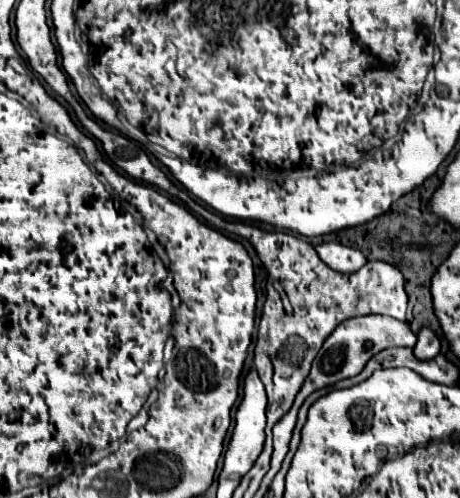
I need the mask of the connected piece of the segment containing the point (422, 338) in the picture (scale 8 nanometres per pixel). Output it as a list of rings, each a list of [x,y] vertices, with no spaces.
[[[423,327],[417,335],[417,345],[413,347],[413,353],[417,359],[421,361],[429,361],[433,357],[437,357],[441,351],[441,339],[435,331],[431,331],[429,327]]]

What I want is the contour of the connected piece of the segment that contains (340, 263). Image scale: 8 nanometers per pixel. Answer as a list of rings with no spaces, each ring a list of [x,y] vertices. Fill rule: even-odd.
[[[323,243],[323,245],[317,245],[315,249],[317,249],[319,257],[335,271],[349,273],[349,271],[361,269],[367,263],[365,255],[359,249],[345,247],[339,243]]]

